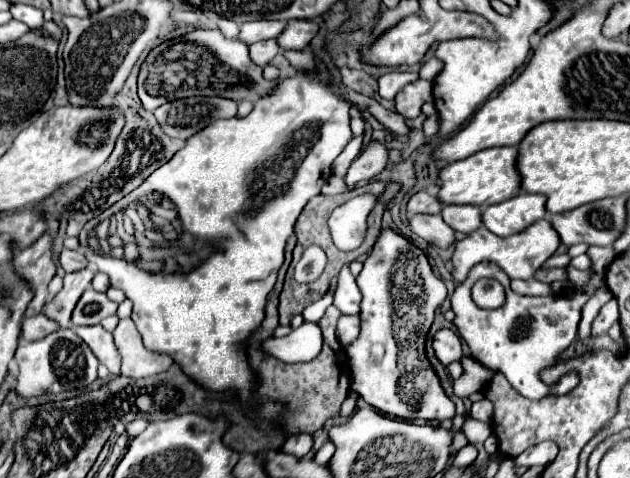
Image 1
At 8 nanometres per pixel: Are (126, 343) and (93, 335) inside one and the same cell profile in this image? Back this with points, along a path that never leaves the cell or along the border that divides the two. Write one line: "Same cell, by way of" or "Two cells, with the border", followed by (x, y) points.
Two cells, with the border (112, 333), (113, 340), (121, 361), (120, 375)

